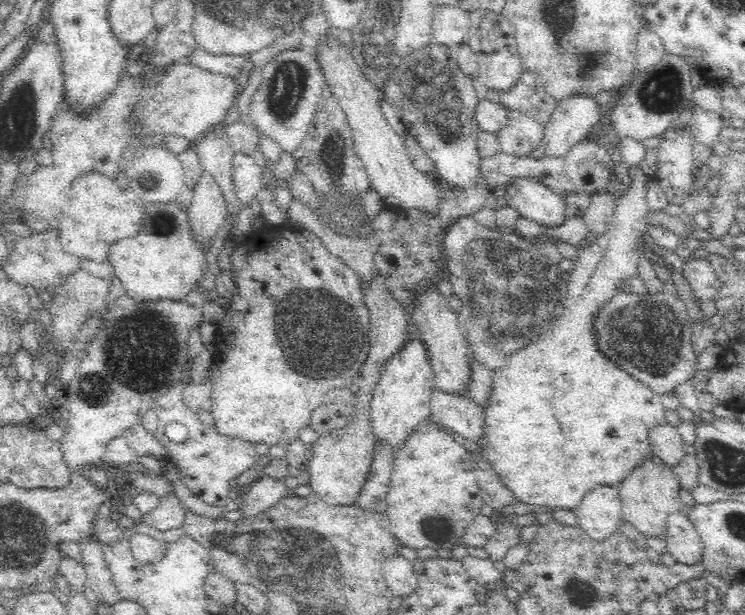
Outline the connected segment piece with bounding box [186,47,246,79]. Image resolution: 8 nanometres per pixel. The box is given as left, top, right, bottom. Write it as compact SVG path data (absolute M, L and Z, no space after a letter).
M197 47L186 61L204 70L236 79L244 72L246 56L213 55Z

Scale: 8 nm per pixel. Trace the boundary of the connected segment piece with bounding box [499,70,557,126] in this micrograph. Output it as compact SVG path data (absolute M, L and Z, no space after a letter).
M526 70L508 92L501 92L499 96L500 104L506 109L520 112L542 126L549 122L557 106L540 79Z

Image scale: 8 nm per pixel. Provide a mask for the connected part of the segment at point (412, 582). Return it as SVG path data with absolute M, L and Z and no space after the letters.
M400 554L388 557L384 561L381 574L394 595L407 595L417 587L413 563Z

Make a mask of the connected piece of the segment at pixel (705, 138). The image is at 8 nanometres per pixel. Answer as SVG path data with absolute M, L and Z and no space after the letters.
M694 102L691 105L692 120L689 123L692 136L696 142L708 146L708 148L717 148L720 131L723 128L723 123L720 115L707 110L706 107L698 105Z

